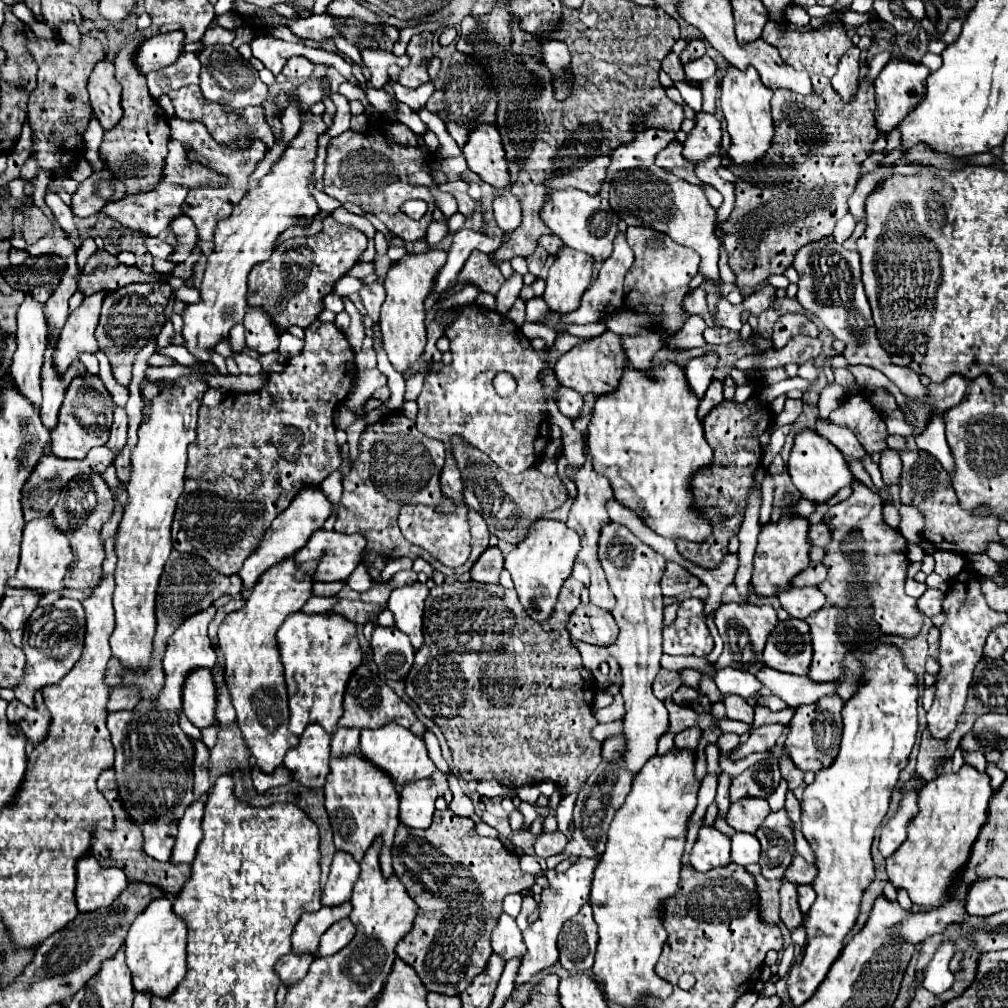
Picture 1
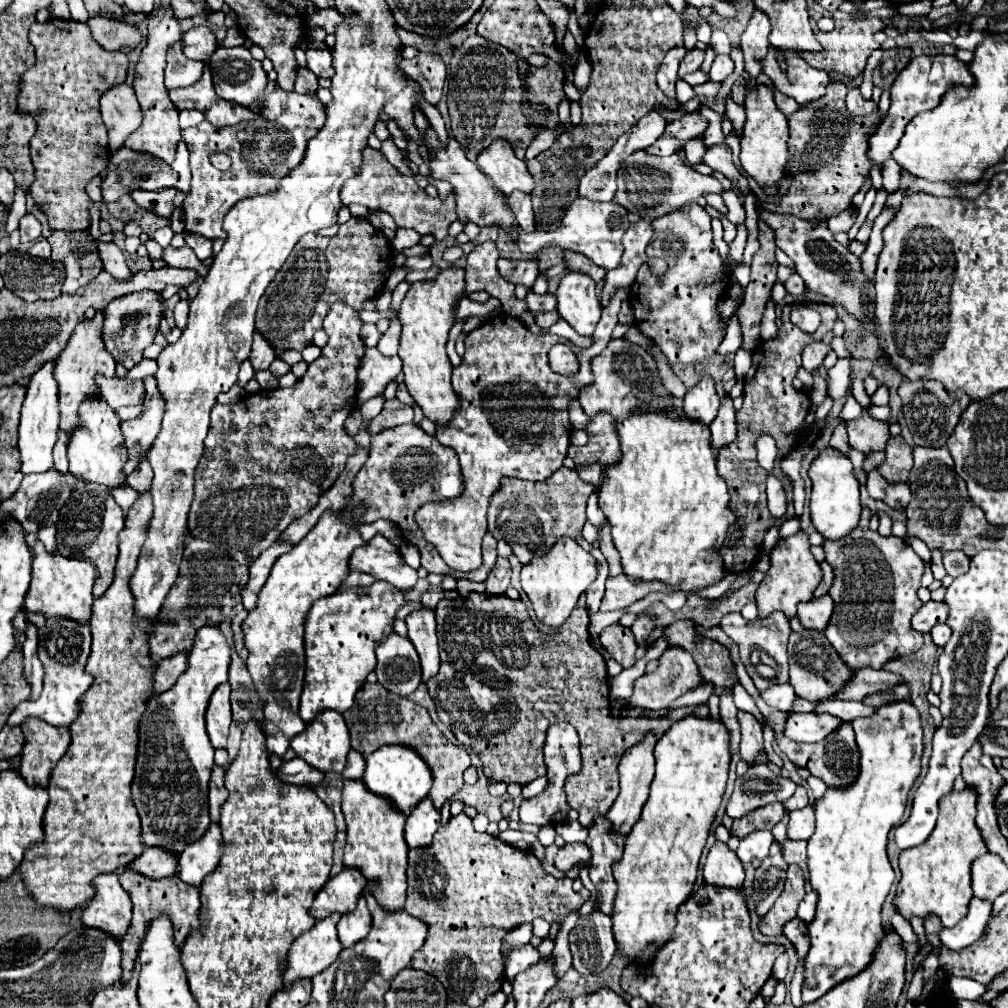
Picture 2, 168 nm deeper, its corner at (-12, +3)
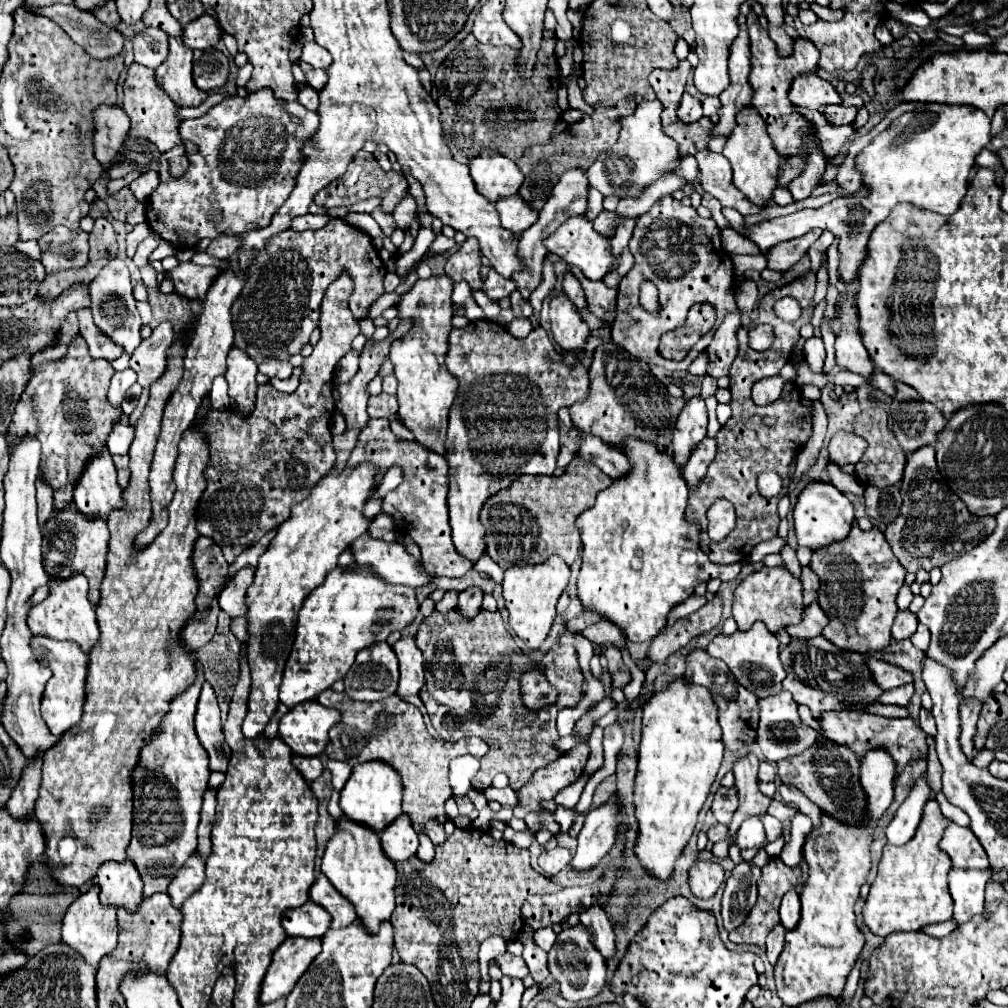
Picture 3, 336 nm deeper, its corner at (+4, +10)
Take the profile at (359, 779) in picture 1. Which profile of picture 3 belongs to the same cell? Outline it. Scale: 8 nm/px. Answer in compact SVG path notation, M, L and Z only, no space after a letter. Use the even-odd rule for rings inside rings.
M342 818L338 822L336 834L330 838L326 846L326 852L322 858L322 872L332 882L332 886L346 900L350 900L358 920L368 930L368 934L376 934L380 924L390 920L396 906L394 888L396 888L398 874L392 860L384 856L380 848L380 836L374 830Z

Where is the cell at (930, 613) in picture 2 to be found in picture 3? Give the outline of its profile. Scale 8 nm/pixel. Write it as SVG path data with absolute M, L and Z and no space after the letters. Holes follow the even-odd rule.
M908 610L898 612L896 622L892 626L892 638L894 640L906 640L916 632L916 626L918 626L918 618L914 614L910 614Z

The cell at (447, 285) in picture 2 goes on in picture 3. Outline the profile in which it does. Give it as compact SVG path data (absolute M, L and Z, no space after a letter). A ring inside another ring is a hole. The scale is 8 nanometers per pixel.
M432 276L428 280L418 280L414 288L406 294L402 294L402 302L398 304L400 316L412 316L414 318L414 328L400 340L396 340L390 348L390 360L394 364L394 376L398 378L398 412L396 418L414 434L416 442L422 444L424 448L446 456L446 428L448 428L448 410L456 398L458 390L458 380L452 378L444 364L444 356L448 354L448 332L452 330L452 280L448 276Z

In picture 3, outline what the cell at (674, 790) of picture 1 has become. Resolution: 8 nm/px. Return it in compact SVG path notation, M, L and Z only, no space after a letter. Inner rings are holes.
M674 678L666 688L654 692L652 700L644 706L642 718L642 744L634 788L640 836L634 854L658 880L670 878L674 862L688 844L698 812L720 768L722 754L718 708L704 686Z

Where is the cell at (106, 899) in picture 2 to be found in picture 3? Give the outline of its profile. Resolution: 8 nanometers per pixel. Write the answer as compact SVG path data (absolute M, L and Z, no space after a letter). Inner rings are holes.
M92 886L86 894L78 896L72 906L68 908L66 916L64 916L64 924L62 924L62 942L68 944L74 952L78 952L80 956L84 956L84 960L88 964L92 964L94 970L98 970L100 960L112 952L112 948L116 948L118 944L118 924L116 924L116 910L114 908L104 908L100 904L100 888Z

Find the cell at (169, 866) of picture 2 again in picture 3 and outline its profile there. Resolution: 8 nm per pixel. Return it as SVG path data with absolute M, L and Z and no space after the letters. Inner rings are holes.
M106 862L98 870L98 886L100 886L100 902L104 906L124 908L128 912L136 912L142 900L142 880L134 868L134 864L124 862Z

